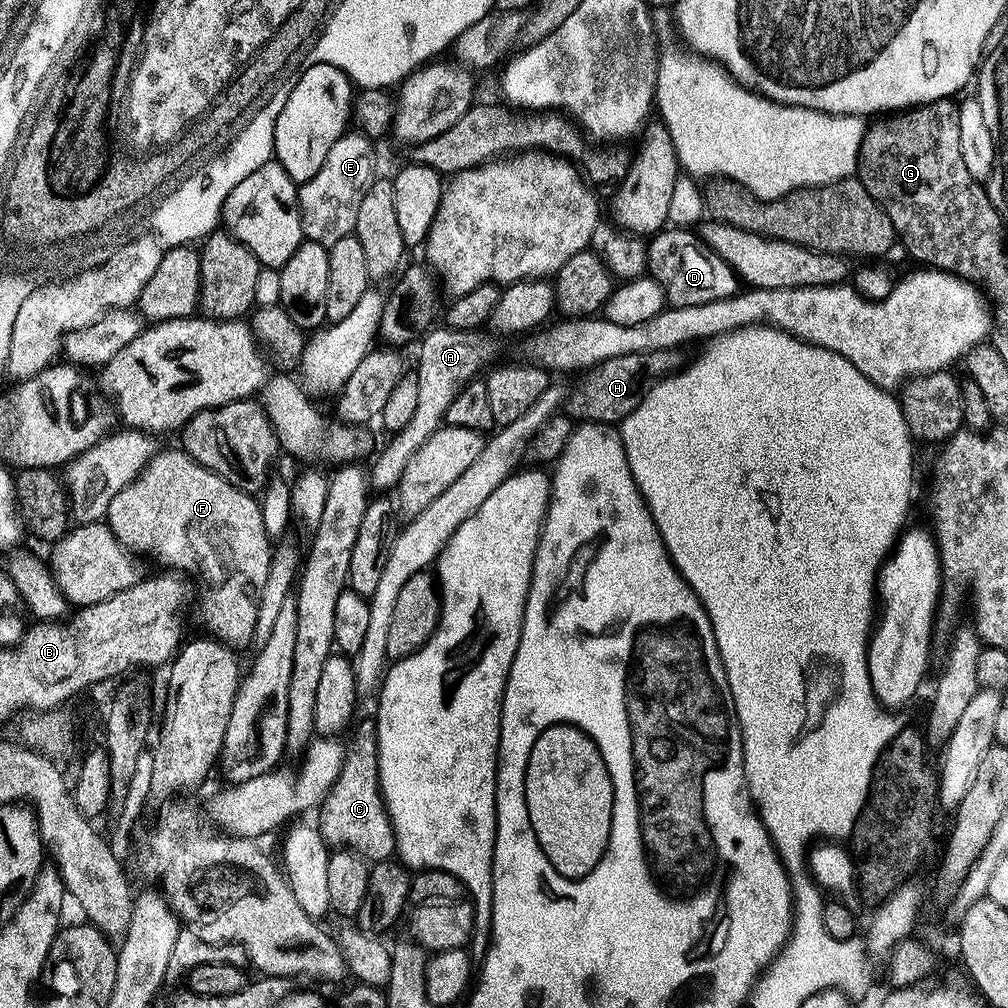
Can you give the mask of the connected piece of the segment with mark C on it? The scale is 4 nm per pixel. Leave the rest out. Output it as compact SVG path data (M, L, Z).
M368 718L356 728L352 741L347 741L344 764L336 780L328 789L327 795L319 805L320 822L318 829L328 846L347 846L355 848L364 855L365 860L375 862L387 860L396 851L396 835L392 820L388 817L388 807L384 805L384 796L380 792L380 779L378 778L378 738L376 737L375 719Z

